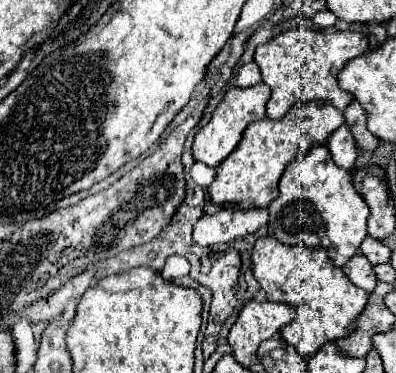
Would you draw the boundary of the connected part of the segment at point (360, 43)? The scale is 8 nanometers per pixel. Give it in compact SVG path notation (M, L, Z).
M308 27L288 29L264 45L258 45L254 51L254 61L262 71L264 83L270 87L272 97L266 105L268 119L282 119L290 107L308 101L326 101L334 105L338 111L344 111L352 95L340 89L338 73L346 61L362 55L368 49L368 39L354 31L334 31L334 33L318 33Z

